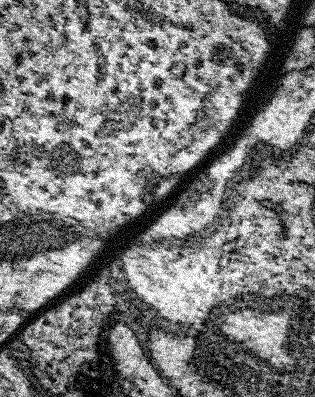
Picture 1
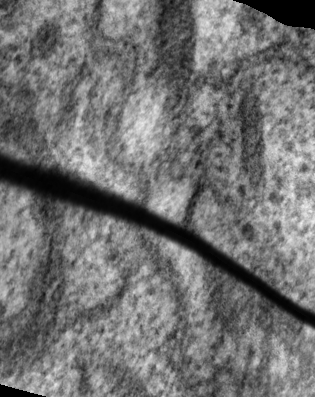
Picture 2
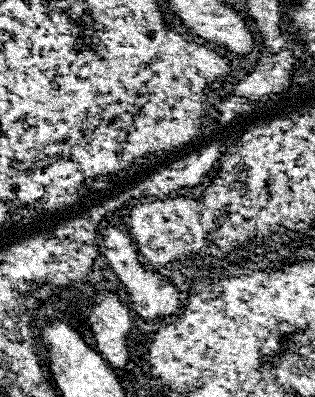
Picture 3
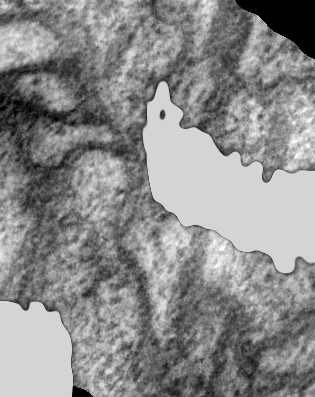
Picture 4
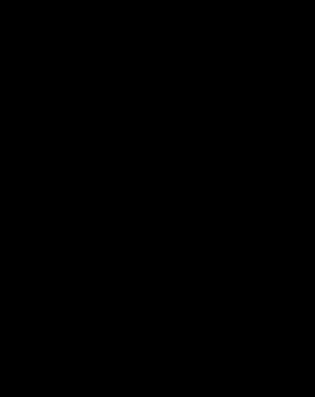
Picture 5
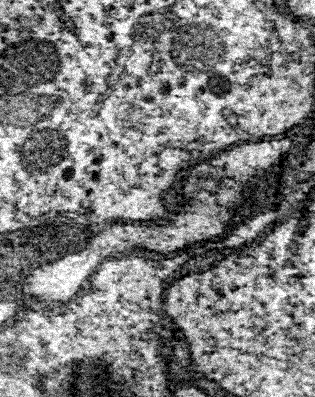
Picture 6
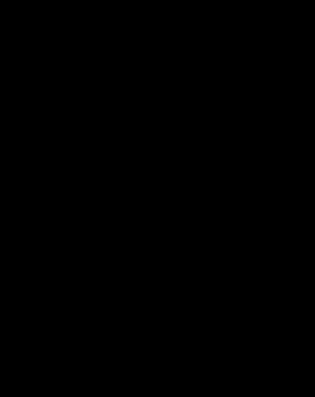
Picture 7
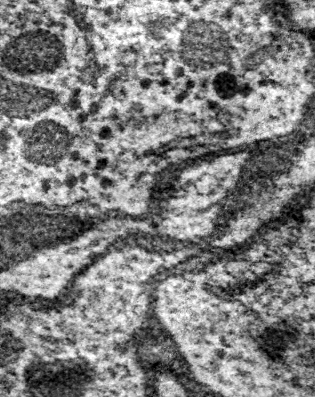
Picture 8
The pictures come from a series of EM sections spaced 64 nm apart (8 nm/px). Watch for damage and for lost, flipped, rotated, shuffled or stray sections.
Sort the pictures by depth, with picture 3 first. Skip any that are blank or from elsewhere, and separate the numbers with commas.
3, 4, 2, 1, 8, 6

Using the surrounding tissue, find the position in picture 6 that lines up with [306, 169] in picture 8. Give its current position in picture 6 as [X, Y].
[304, 159]

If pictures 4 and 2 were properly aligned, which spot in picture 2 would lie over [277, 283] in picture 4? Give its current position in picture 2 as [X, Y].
[288, 263]

